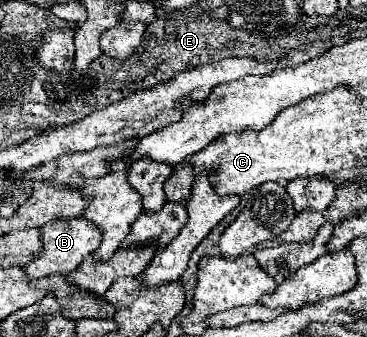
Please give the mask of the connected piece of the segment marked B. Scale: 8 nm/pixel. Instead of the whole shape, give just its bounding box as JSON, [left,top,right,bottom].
[23,216,101,280]

